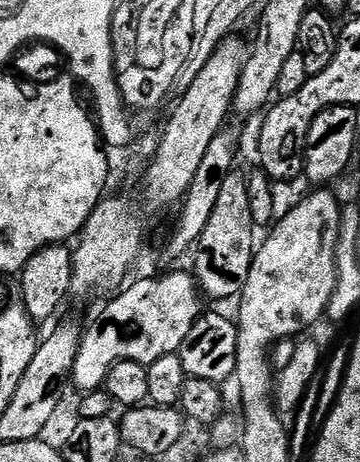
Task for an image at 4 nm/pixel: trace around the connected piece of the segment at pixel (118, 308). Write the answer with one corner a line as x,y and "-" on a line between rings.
172,271
161,279
140,279
131,283
113,294
100,316
83,328
71,377
80,393
101,390
107,384
112,367
122,361
147,365
177,354
182,341
190,337
190,329
194,329
201,317
202,292
189,272
187,275
184,271

